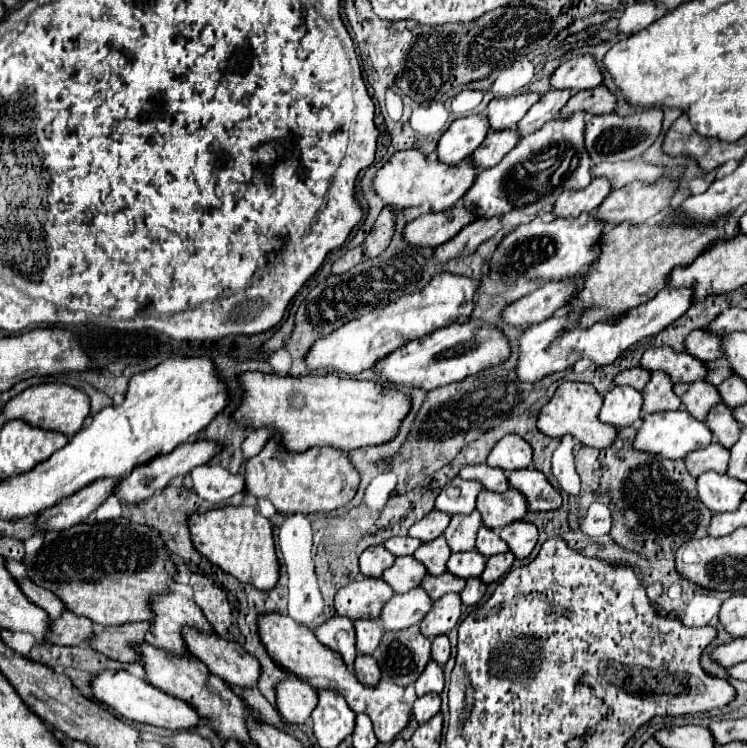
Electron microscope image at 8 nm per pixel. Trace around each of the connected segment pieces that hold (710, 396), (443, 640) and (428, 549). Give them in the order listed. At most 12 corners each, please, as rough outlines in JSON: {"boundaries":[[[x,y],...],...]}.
{"boundaries":[[[708,381],[676,383],[686,411],[706,419],[722,403]],[[446,635],[432,639],[432,657],[442,667],[450,657]],[[442,535],[422,543],[414,557],[430,575],[446,571],[452,551]]]}

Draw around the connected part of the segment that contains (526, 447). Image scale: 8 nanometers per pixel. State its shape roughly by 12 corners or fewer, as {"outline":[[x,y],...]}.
{"outline":[[512,433],[494,445],[486,463],[504,471],[528,467],[530,443]]}

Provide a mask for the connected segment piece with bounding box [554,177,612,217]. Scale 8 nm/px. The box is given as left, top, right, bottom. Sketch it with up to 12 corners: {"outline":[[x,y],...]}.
{"outline":[[596,177],[578,191],[564,191],[556,217],[592,213],[610,193],[608,179]]}

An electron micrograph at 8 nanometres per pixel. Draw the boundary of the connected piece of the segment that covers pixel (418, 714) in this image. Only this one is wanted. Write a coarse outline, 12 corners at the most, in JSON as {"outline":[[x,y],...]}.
{"outline":[[440,695],[420,697],[412,713],[418,723],[440,711]]}

